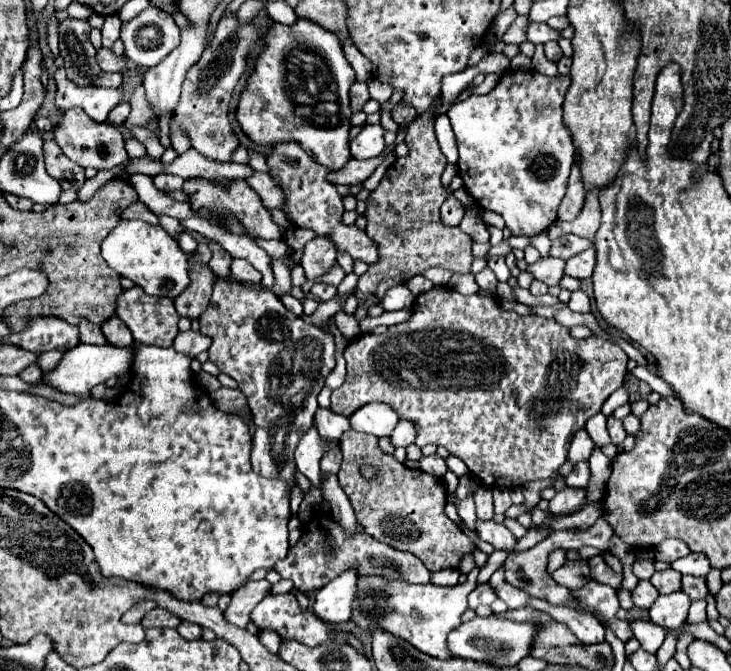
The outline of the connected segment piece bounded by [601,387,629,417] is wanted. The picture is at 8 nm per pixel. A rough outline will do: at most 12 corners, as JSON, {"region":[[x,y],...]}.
{"region":[[625,387],[617,389],[605,403],[601,413],[611,415],[629,401]]}

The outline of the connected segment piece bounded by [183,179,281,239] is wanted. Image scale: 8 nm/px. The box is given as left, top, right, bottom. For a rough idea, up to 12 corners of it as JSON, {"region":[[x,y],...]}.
{"region":[[189,179],[191,209],[229,231],[281,239],[259,195],[237,179],[227,187]]}

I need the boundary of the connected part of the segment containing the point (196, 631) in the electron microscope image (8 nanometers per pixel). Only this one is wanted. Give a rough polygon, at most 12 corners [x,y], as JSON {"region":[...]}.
{"region":[[183,621],[177,627],[185,639],[201,639],[201,627]]}

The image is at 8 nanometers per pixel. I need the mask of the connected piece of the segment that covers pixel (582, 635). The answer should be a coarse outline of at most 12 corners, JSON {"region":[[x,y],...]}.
{"region":[[529,599],[529,607],[565,623],[581,643],[605,641],[597,617]]}

